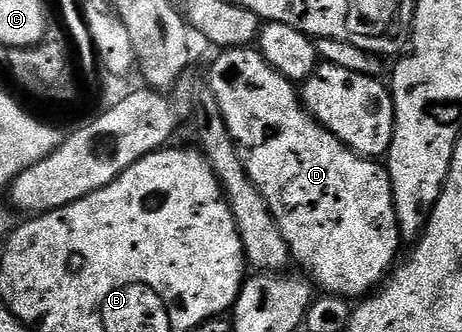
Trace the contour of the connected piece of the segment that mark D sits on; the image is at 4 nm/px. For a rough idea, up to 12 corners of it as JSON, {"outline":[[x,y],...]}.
{"outline":[[255,48],[207,88],[325,294],[360,299],[402,248],[392,184]]}

